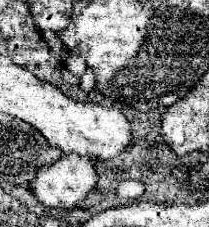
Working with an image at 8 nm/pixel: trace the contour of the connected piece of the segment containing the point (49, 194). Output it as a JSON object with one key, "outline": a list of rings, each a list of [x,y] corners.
{"outline":[[[64,154],[64,156],[60,156],[60,160],[38,168],[36,178],[28,184],[28,190],[38,202],[48,206],[50,210],[70,210],[80,200],[84,200],[88,196],[88,192],[94,190],[96,182],[98,182],[98,174],[94,170],[94,162],[88,156]]]}

